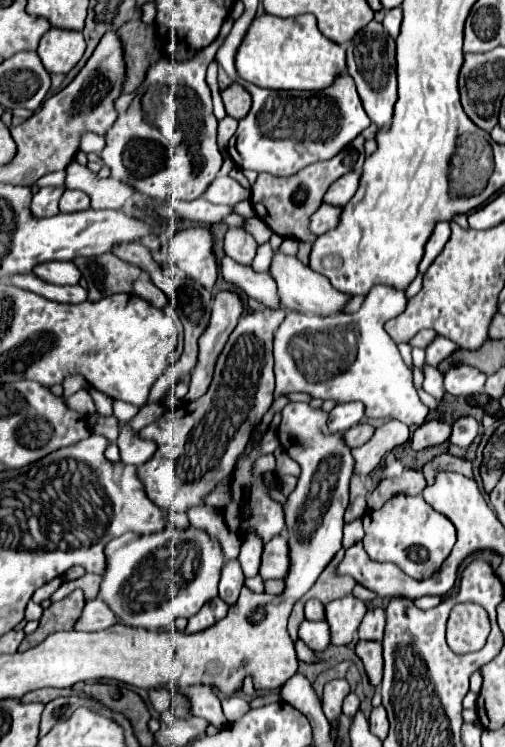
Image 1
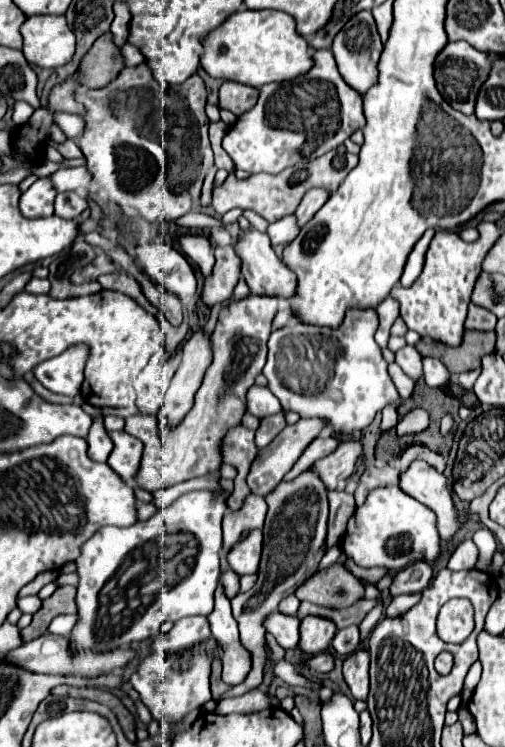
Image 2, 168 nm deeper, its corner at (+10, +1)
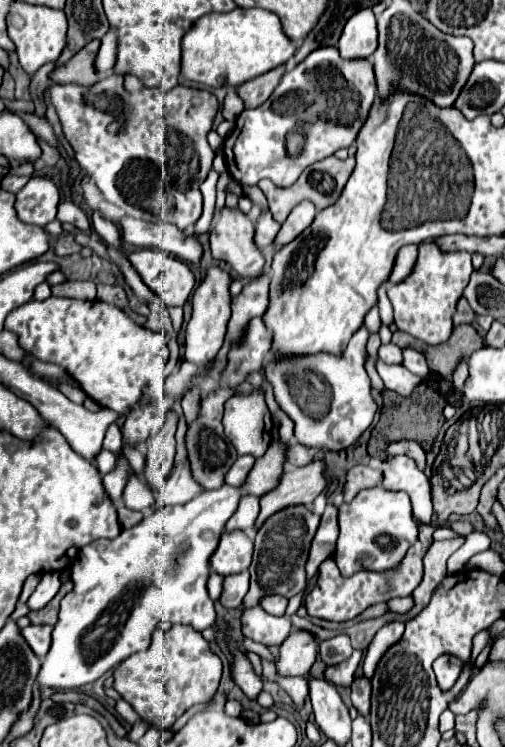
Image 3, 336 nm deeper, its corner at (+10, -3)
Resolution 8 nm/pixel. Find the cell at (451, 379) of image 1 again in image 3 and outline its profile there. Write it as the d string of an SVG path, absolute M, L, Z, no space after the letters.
M406 348L406 350L404 350L404 362L402 362L402 364L404 364L412 374L420 376L422 380L430 376L430 368L428 368L428 364L426 364L424 354L420 354L420 352L412 350L412 348Z

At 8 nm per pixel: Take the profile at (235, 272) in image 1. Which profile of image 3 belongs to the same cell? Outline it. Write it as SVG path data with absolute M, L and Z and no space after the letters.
M124 216L120 220L122 238L138 248L160 248L176 258L192 264L200 264L202 260L202 244L196 236L188 236L172 224L162 222L146 222Z

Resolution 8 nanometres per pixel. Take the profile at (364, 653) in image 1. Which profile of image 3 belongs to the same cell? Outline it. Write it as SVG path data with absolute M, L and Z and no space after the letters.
M356 676L352 682L352 704L360 716L370 712L370 680L366 676Z

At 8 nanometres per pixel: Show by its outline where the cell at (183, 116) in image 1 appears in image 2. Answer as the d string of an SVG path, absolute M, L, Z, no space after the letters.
M140 64L140 70L124 68L104 88L76 94L78 102L84 106L84 130L78 138L78 146L94 182L114 204L120 208L136 208L148 222L174 222L198 204L204 176L214 166L214 154L208 140L208 116L204 112L206 88L198 74L178 86L162 88L144 66L146 64Z

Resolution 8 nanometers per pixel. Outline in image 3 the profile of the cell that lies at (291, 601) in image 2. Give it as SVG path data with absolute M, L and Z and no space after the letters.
M266 596L266 598L262 598L262 608L268 614L274 614L274 616L284 616L286 606L288 606L288 598L284 598L284 596Z

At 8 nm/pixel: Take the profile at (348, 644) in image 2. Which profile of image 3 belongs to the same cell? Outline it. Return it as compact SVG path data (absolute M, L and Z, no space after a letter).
M346 634L320 642L320 658L326 664L340 664L342 660L346 660L350 656L352 656L352 646L350 646L350 638Z

